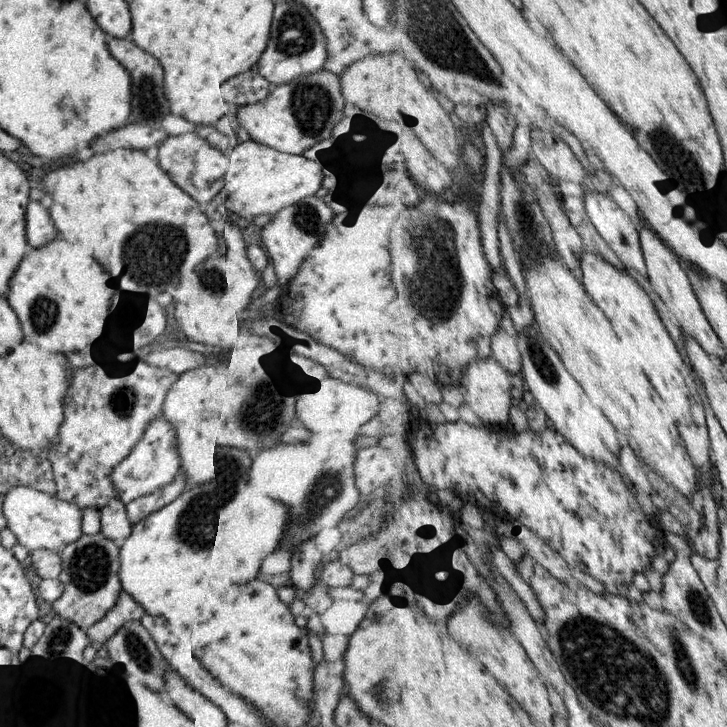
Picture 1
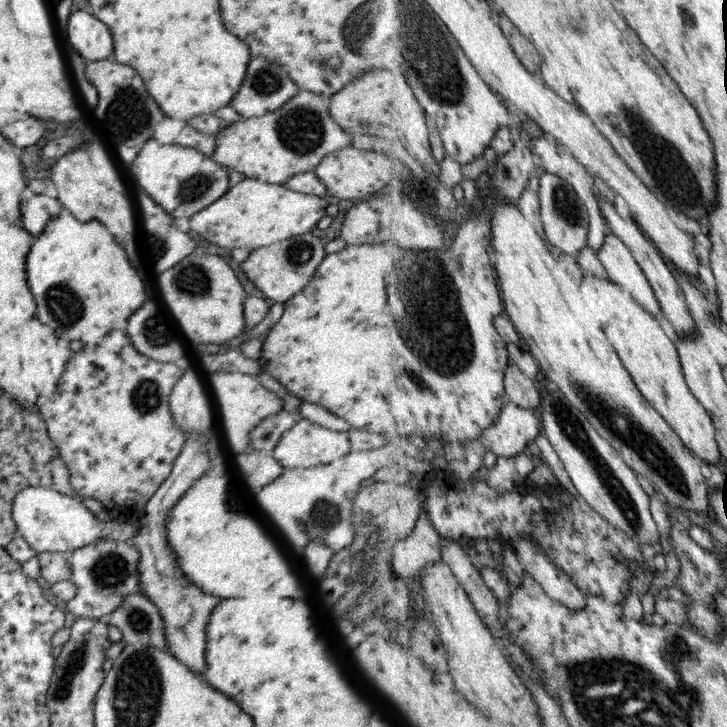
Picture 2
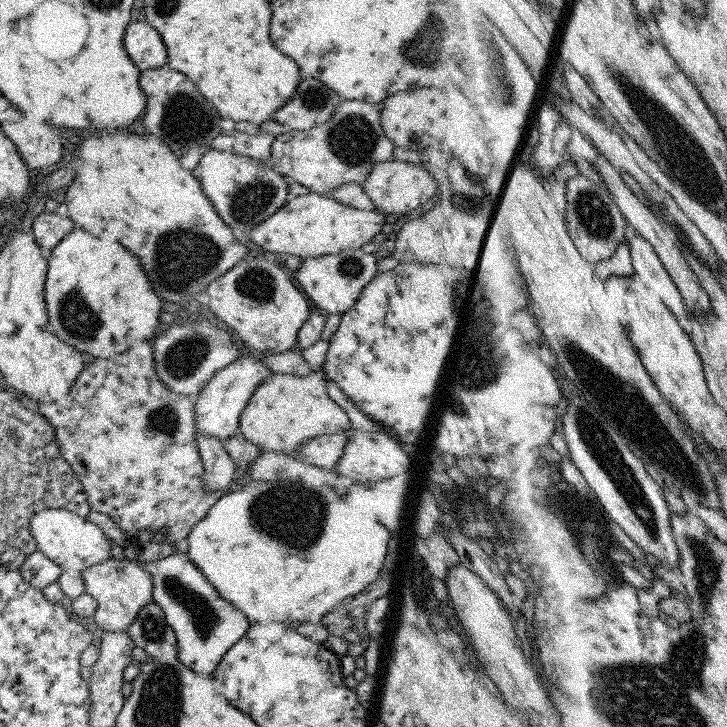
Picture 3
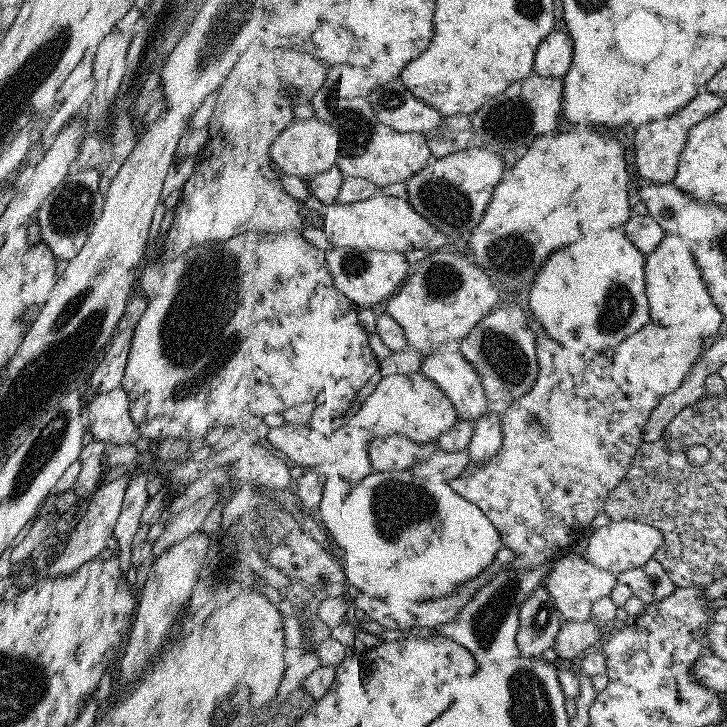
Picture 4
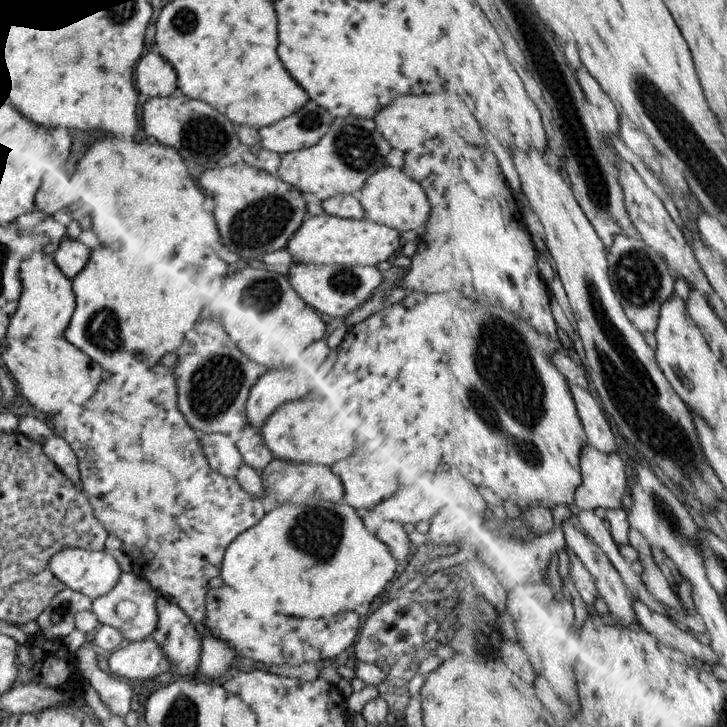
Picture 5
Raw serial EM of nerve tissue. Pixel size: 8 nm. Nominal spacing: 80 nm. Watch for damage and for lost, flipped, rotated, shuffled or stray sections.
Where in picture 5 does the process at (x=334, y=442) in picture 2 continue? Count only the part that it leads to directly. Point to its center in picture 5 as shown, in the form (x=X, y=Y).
(x=367, y=480)

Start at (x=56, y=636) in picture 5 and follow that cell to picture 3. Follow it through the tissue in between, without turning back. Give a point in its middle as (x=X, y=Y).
(x=37, y=570)

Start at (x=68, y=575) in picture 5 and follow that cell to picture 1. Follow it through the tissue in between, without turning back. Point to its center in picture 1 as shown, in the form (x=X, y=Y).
(x=39, y=521)

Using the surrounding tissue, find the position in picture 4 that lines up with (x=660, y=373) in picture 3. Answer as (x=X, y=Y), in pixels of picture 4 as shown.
(x=4, y=357)

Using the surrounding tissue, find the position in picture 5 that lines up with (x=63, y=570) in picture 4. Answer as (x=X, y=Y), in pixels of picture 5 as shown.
(x=637, y=630)

